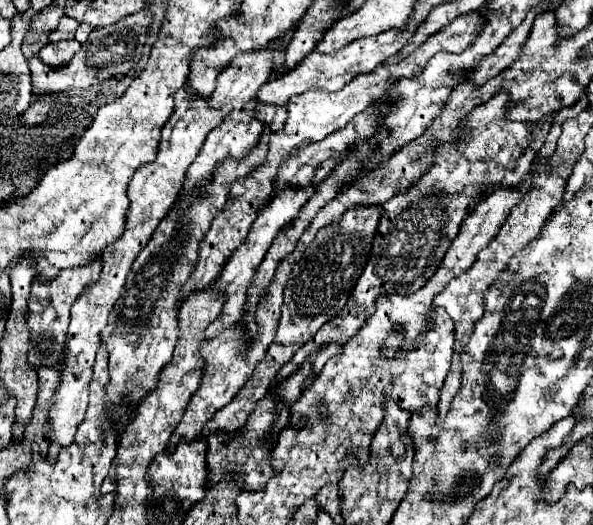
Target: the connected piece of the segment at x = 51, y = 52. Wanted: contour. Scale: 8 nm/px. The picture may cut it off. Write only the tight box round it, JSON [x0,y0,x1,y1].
[43,41,79,65]

